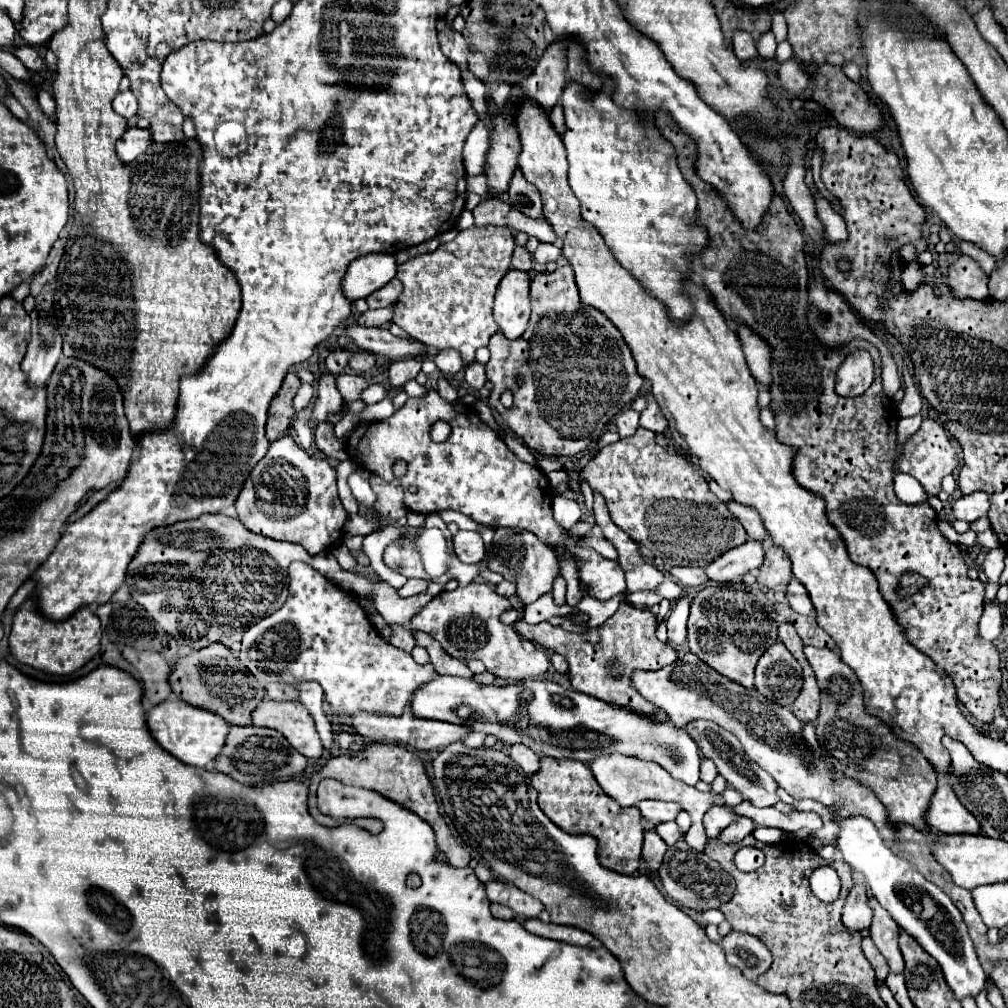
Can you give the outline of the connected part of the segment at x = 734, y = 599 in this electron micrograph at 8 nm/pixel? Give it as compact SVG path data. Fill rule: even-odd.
M707 585L695 593L687 625L687 647L723 677L753 689L753 669L767 647L779 641L769 597L747 585Z

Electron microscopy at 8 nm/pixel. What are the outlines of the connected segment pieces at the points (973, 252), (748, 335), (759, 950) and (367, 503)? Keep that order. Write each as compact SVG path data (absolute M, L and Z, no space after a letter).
M960 241L959 250L962 254L973 258L980 265L983 272L990 277L995 268L995 260L991 255L966 241Z
M739 327L737 329L739 339L743 343L743 351L745 351L745 359L747 365L751 369L751 373L755 375L755 379L769 387L771 383L771 371L769 371L769 345L761 343L761 337L755 335L751 329L747 327Z
M731 931L721 947L725 949L727 963L741 969L747 979L757 979L771 967L771 953L769 949L753 935Z
M355 471L355 473L351 473L351 475L347 477L347 485L349 485L349 489L353 491L355 499L357 499L363 507L373 507L373 503L377 501L377 495L371 491L369 481L365 481L365 479Z

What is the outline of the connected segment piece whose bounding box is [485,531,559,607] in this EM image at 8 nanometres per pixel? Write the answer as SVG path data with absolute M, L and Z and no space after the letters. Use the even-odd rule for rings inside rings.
M519 531L517 535L521 539L519 541L519 547L521 547L519 551L505 551L503 553L503 551L493 551L493 547L489 547L487 553L485 553L485 561L487 561L487 567L491 571L501 573L503 579L507 579L507 581L511 581L511 583L517 585L515 597L525 607L525 605L537 601L541 595L551 593L553 583L555 583L555 579L559 575L559 561L555 557L555 553L547 545L543 545L533 533Z

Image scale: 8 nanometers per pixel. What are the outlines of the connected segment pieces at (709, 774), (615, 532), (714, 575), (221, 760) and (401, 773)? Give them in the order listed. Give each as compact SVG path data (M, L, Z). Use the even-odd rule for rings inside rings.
M703 757L703 759L701 759L701 779L703 779L705 783L711 783L711 781L715 779L715 775L717 775L715 763L713 763L709 757Z
M593 491L593 495L595 495L595 505L593 505L595 521L599 523L599 527L607 535L607 539L619 551L619 565L627 577L627 595L633 591L641 591L641 589L655 589L665 579L665 575L651 561L643 559L637 543L633 539L629 539L629 535L625 535L625 531L621 531L609 519L609 511L605 507L603 495L599 491Z
M747 539L745 545L735 547L731 551L727 551L725 555L721 555L719 559L715 559L707 569L705 575L713 581L713 583L727 583L733 579L739 579L741 575L761 567L763 563L763 545L759 541Z
M231 727L229 735L225 739L221 757L215 759L215 771L231 775L241 785L265 785L265 783L285 781L285 779L305 771L307 759L301 753L297 753L295 749L287 749L287 751L263 749L263 747L259 747L261 745L259 737L255 739L253 733L255 733L253 727Z
M365 745L363 751L359 753L351 753L351 755L341 755L341 757L331 757L325 767L321 771L317 771L313 777L311 777L311 785L309 785L309 805L315 805L315 789L319 785L321 779L325 777L331 777L331 779L337 779L345 785L351 785L351 787L361 787L361 789L371 789L371 791L377 791L381 793L383 797L411 809L413 813L417 813L421 819L425 819L435 833L443 835L443 853L447 855L449 863L453 867L465 867L469 865L471 857L469 853L453 839L451 831L449 831L449 825L445 823L445 819L441 817L439 813L439 805L437 805L437 799L435 799L435 789L427 777L427 771L425 771L425 765L421 763L421 759L407 751L405 747L399 747L399 745Z

